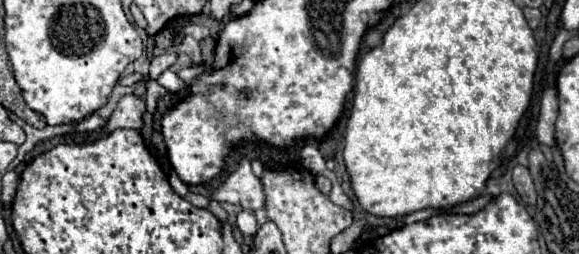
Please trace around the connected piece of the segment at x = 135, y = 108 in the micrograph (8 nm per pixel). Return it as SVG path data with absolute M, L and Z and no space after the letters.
M124 96L116 110L112 112L112 116L106 120L106 124L102 126L104 132L114 132L118 128L134 128L134 130L140 130L142 128L142 114L144 114L146 106L144 106L144 100L142 98L136 98L136 96Z

